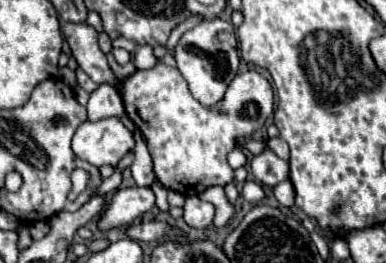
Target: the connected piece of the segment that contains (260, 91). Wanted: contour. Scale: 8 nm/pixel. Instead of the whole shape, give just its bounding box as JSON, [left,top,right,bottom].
[62,23,274,195]

